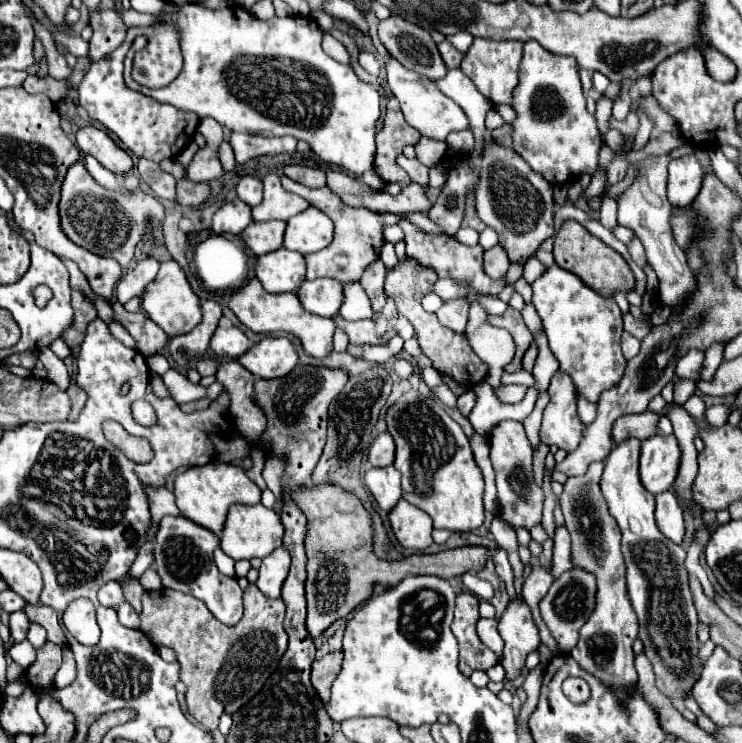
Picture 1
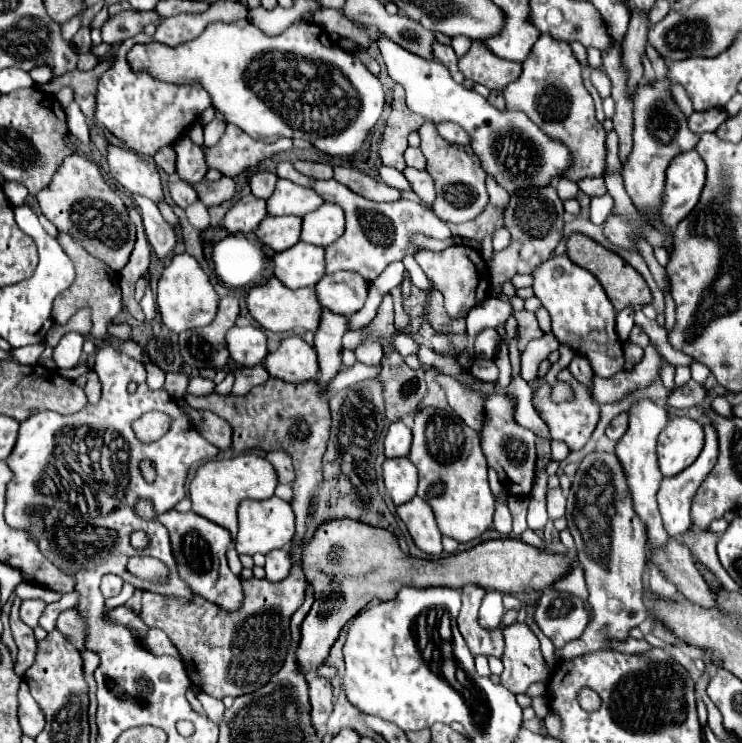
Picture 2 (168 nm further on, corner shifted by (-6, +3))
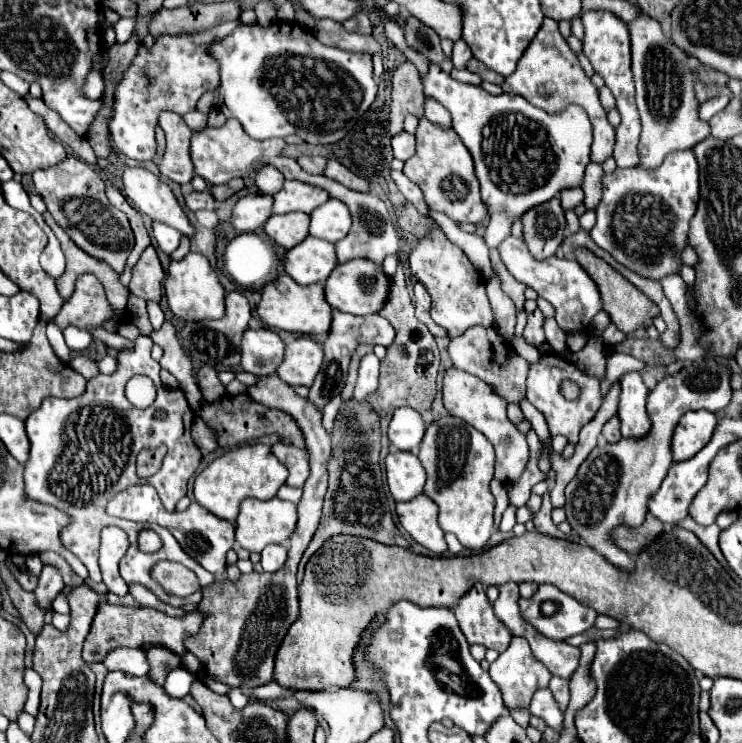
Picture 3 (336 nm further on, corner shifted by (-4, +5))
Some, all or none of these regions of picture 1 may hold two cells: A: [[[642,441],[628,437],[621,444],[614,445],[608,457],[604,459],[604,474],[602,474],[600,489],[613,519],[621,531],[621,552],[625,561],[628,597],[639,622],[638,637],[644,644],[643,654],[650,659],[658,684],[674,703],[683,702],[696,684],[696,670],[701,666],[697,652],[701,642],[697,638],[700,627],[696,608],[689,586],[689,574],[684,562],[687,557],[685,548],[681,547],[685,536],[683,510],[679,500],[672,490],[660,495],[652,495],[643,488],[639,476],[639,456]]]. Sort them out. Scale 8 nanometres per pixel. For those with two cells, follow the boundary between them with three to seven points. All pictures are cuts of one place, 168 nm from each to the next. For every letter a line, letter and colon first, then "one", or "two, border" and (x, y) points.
A: two, border (655, 495), (654, 519), (656, 525), (671, 541), (680, 545)

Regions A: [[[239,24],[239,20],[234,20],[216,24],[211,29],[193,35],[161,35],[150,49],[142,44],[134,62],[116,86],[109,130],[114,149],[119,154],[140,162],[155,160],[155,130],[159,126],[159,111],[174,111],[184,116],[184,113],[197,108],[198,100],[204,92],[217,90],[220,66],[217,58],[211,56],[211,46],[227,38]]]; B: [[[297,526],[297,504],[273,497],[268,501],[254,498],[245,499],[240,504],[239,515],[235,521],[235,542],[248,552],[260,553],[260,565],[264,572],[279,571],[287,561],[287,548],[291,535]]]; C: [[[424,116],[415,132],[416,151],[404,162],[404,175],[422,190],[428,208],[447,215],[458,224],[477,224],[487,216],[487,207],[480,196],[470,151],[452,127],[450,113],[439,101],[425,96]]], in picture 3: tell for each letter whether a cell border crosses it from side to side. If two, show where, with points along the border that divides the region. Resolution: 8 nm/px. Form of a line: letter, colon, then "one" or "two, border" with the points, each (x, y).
A: one
B: two, border (287, 545), (284, 543), (268, 543), (259, 552)
C: two, border (424, 116), (441, 126), (451, 127)

